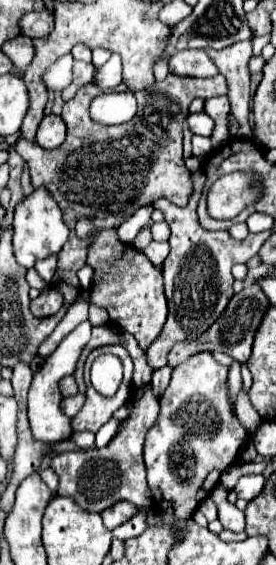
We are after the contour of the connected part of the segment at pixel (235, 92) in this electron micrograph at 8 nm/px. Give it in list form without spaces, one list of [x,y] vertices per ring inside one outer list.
[[[237,42],[235,46],[227,46],[223,50],[205,50],[207,56],[215,62],[219,72],[225,76],[229,92],[227,98],[231,102],[231,114],[239,122],[239,138],[251,140],[249,126],[249,70],[247,62],[251,58],[251,42]]]

